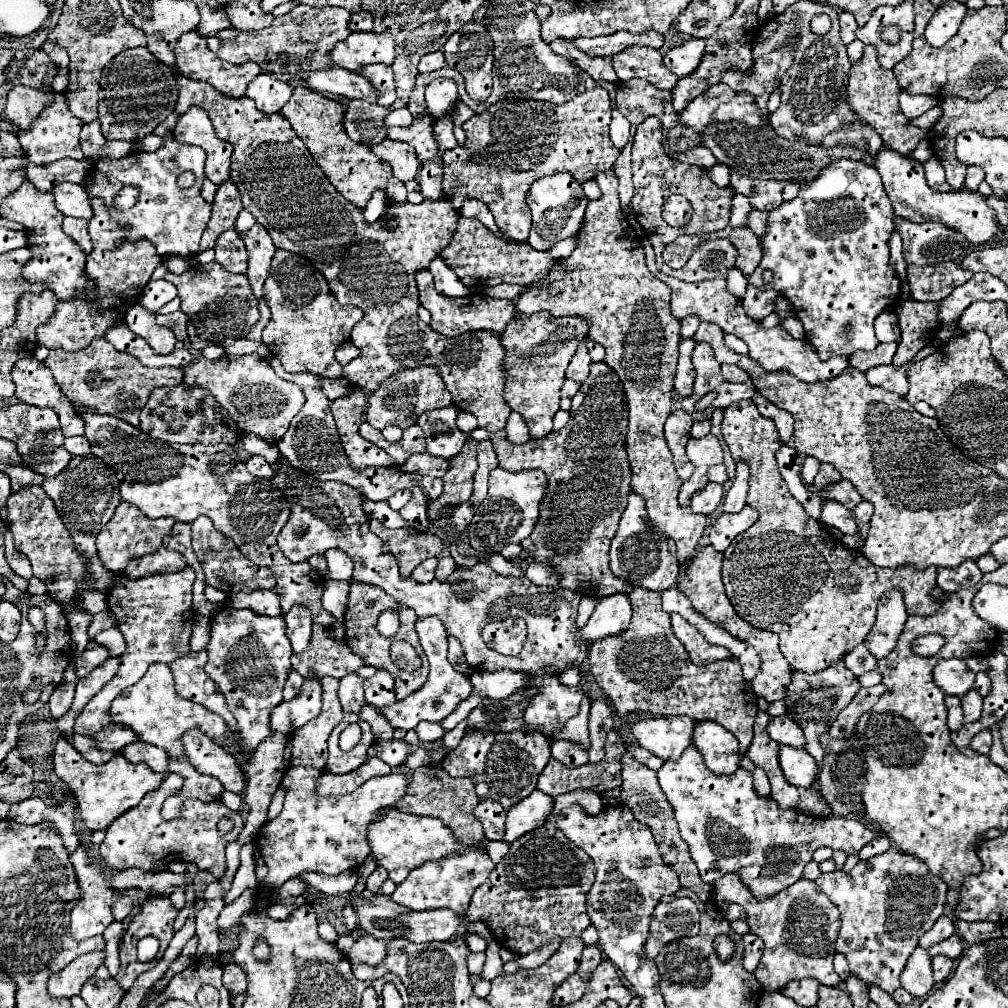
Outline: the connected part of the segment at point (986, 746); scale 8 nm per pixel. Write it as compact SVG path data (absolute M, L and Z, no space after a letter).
M980 731L972 741L970 741L970 747L982 755L988 755L990 753L990 747L992 747L992 735L990 731Z

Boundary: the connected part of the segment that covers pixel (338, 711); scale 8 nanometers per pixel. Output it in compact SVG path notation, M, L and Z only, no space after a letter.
M322 677L322 713L300 727L292 737L292 765L308 765L324 769L328 759L326 741L332 729L342 721L344 711L338 701L338 681L332 677Z

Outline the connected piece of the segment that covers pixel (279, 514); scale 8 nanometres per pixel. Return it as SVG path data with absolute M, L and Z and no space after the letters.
M74 405L78 415L84 419L84 429L86 429L86 439L90 441L92 453L100 459L106 459L106 463L120 475L120 495L122 501L128 501L142 509L150 519L160 519L160 517L172 517L176 521L192 523L196 517L206 515L212 519L214 527L230 537L236 547L256 565L266 565L274 577L276 577L276 587L274 591L280 595L280 605L282 611L290 611L292 605L308 605L314 617L314 623L330 627L336 619L322 607L320 597L322 597L322 577L312 577L310 573L314 571L310 563L292 563L286 559L276 545L276 537L280 529L286 525L290 519L290 505L284 497L284 493L270 481L270 479L260 479L254 477L246 471L240 453L226 443L218 445L176 445L176 443L164 443L158 439L152 439L150 435L142 433L138 427L132 427L112 415L100 415L96 409L90 407L80 407Z

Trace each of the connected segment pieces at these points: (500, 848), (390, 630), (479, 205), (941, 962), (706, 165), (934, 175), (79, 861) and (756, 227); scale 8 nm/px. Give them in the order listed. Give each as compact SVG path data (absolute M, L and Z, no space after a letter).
M490 841L486 847L486 853L494 863L498 863L506 853L508 853L508 843L506 841Z
M384 611L384 615L380 615L380 623L378 623L378 631L382 635L394 635L400 626L397 611Z
M466 199L464 205L462 205L462 209L460 209L460 215L480 221L480 223L486 225L486 229L490 229L490 231L496 229L496 223L494 223L492 213L490 213L488 207L486 207L482 201L478 201L478 199Z
M932 957L932 969L934 969L934 979L938 985L946 983L952 969L954 969L954 961L952 959L944 959L944 957Z
M704 146L694 147L686 152L668 153L668 155L682 163L688 162L704 170L709 170L717 163L711 151Z
M932 157L928 163L924 163L924 169L926 169L928 185L930 185L934 191L940 191L940 193L952 191L952 187L946 183L946 175L944 175L944 167L942 167L940 159Z
M78 847L72 855L70 855L70 861L76 869L76 875L78 875L78 883L80 883L80 891L82 891L82 899L80 903L76 903L76 907L72 909L72 923L70 923L70 931L72 931L72 937L76 941L82 941L82 939L88 939L88 937L94 937L94 935L102 935L104 929L114 921L114 915L112 915L112 903L120 897L120 891L112 889L104 871L100 867L94 867L90 863L90 857L86 855L86 849L84 847Z
M750 211L748 215L748 221L750 221L750 229L752 233L762 239L762 235L766 233L766 225L768 225L768 213L760 213L760 211Z

